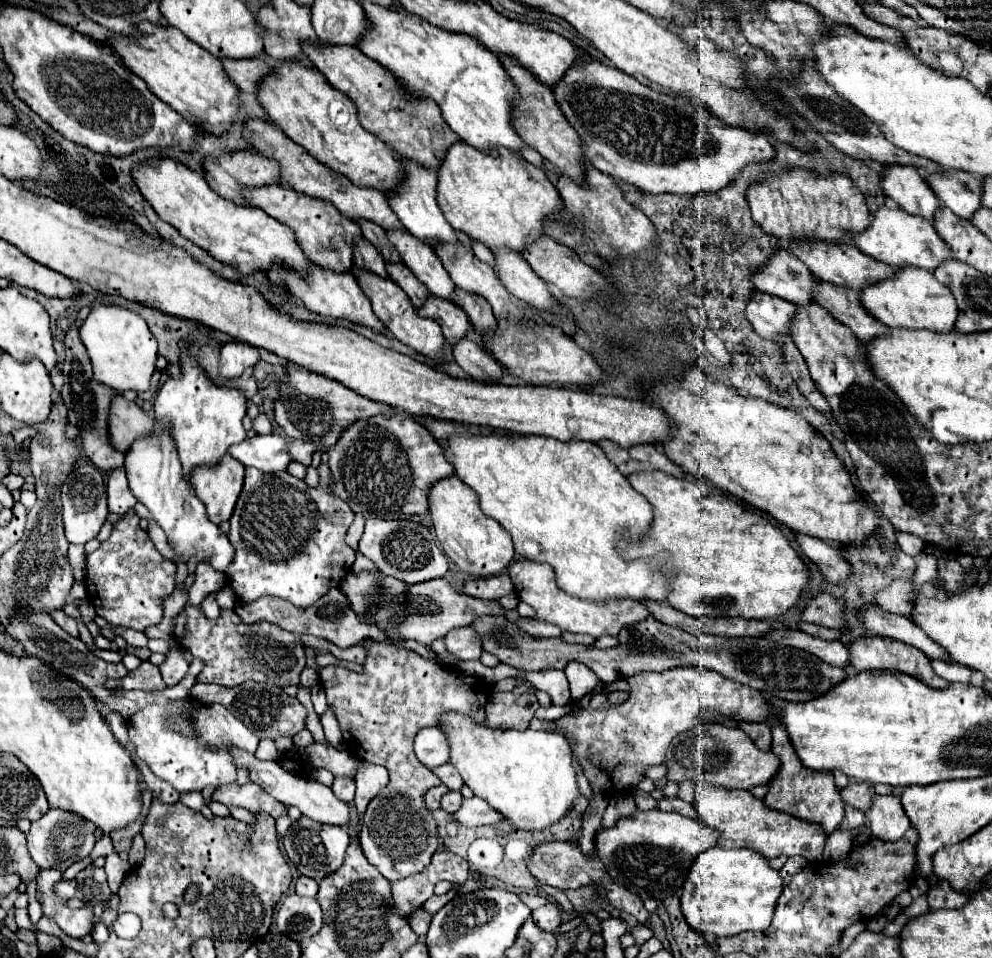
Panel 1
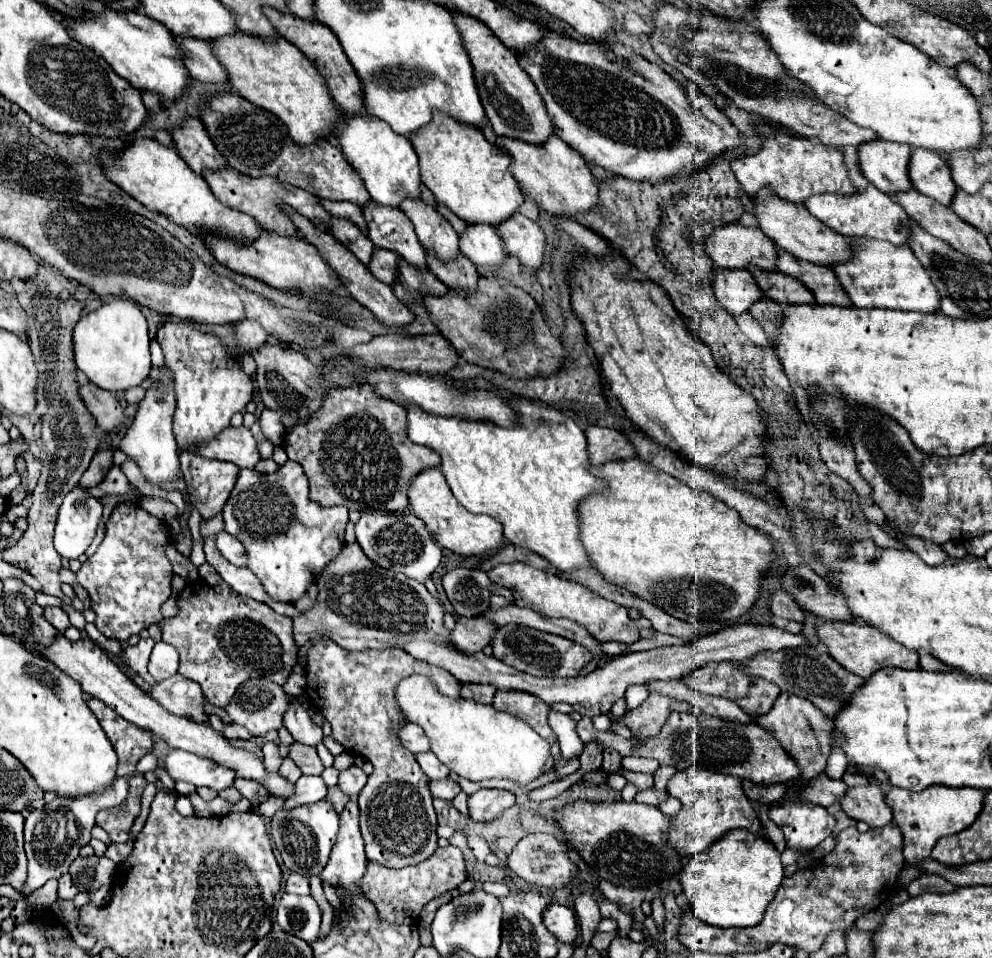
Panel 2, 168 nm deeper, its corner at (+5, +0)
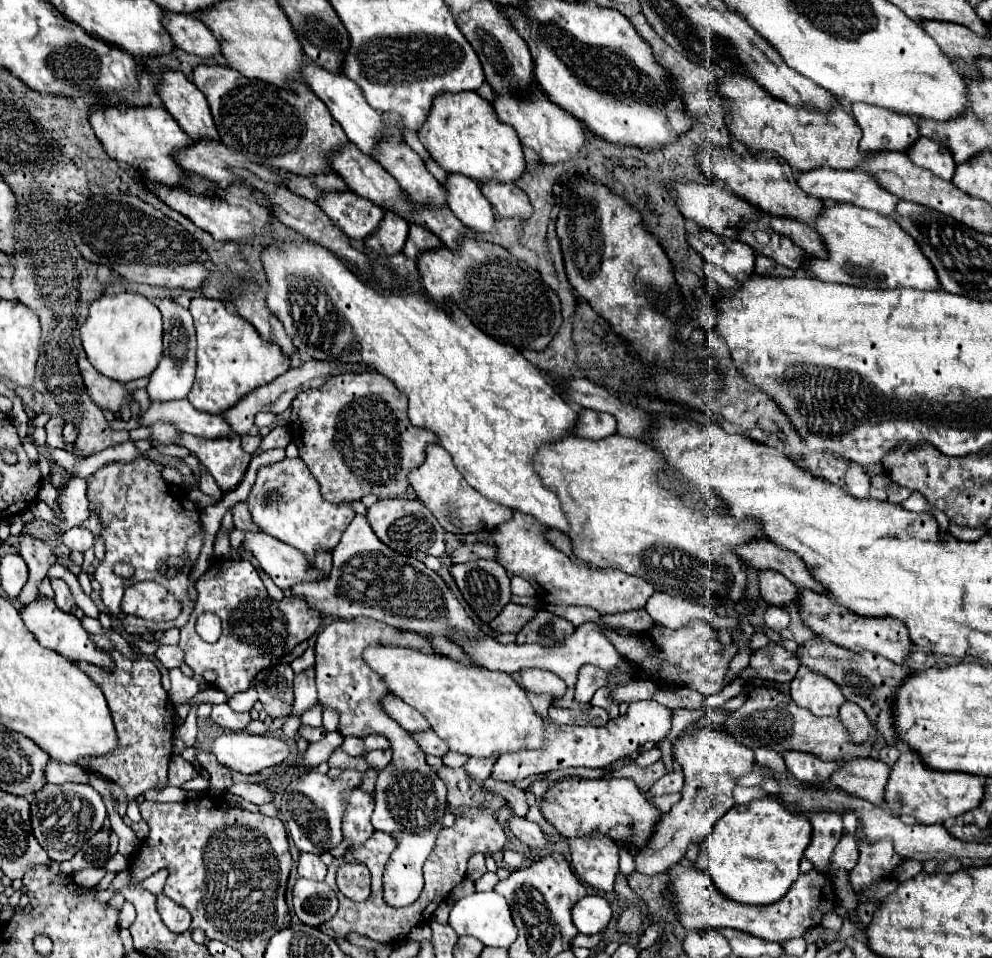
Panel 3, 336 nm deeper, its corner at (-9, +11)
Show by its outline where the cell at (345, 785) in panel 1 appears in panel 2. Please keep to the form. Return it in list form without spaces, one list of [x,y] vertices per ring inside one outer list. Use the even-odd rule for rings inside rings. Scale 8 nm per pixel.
[[[352,765],[352,767],[348,767],[348,769],[344,769],[342,773],[340,773],[340,779],[338,779],[338,787],[346,793],[346,795],[350,795],[350,797],[356,797],[358,793],[360,793],[360,789],[366,785],[366,773],[362,771],[362,769],[358,769],[356,765]]]

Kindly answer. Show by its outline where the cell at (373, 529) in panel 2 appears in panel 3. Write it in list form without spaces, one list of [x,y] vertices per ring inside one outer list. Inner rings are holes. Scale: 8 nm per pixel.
[[[378,500],[374,506],[368,508],[366,514],[372,530],[376,536],[392,550],[412,556],[416,560],[424,560],[426,556],[442,556],[446,550],[446,540],[444,540],[444,530],[438,524],[438,520],[432,516],[430,510],[426,510],[420,500]]]

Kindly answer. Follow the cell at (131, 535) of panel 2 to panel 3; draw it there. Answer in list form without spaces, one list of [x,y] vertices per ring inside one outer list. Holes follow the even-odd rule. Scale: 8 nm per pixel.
[[[136,460],[130,464],[108,464],[100,470],[96,470],[88,478],[88,498],[92,506],[96,506],[98,514],[104,522],[102,538],[106,544],[106,556],[98,562],[94,570],[94,578],[102,584],[102,602],[128,634],[142,636],[146,630],[168,630],[168,628],[182,628],[192,612],[192,604],[188,602],[188,576],[190,576],[190,564],[186,554],[186,538],[192,536],[198,530],[198,518],[200,512],[194,506],[194,502],[188,498],[186,490],[182,486],[170,484],[160,478],[162,466],[148,462],[148,460]],[[114,564],[130,564],[134,568],[134,574],[130,578],[122,578],[114,572]],[[136,582],[156,582],[164,584],[164,588],[178,596],[182,600],[182,612],[176,620],[170,622],[152,622],[142,620],[138,616],[130,616],[122,612],[120,602],[124,596],[124,590],[130,584]]]

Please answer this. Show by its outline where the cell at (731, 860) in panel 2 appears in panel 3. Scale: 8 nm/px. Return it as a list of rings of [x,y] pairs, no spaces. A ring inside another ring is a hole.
[[[772,798],[738,804],[718,820],[714,832],[706,840],[710,852],[708,872],[716,888],[734,902],[750,906],[774,904],[798,878],[798,864],[806,844],[810,844],[810,834],[812,826],[804,816],[792,816]]]

